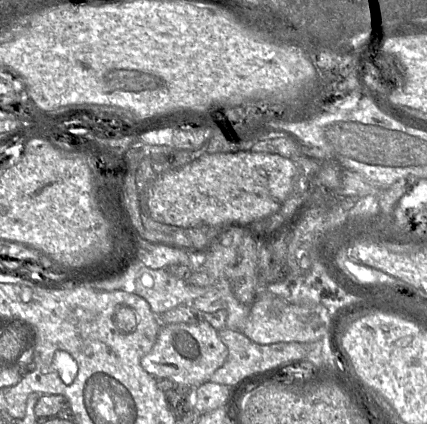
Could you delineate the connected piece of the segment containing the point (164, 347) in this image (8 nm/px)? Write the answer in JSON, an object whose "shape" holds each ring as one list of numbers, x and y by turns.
{"shape":[[208,322,171,323,160,327,154,346,141,359,141,366,153,377,167,378,177,386,196,388,210,380,227,356,226,345]]}

